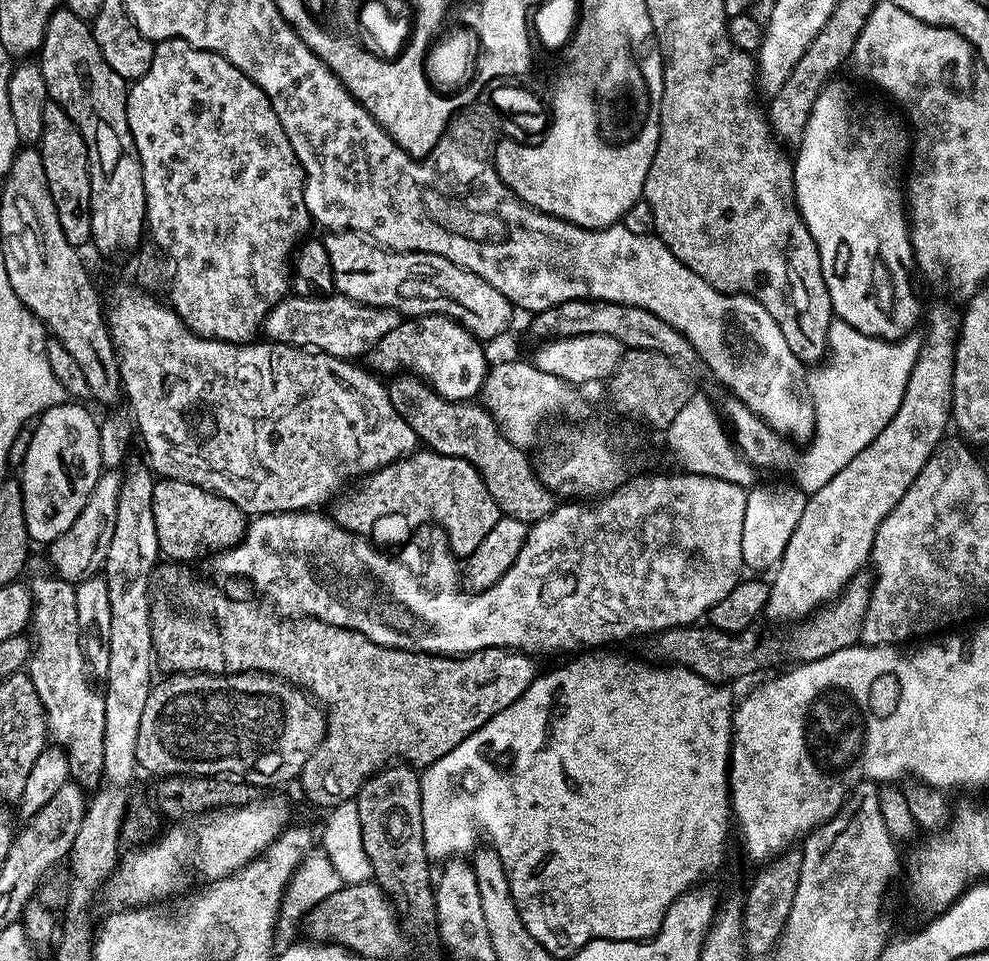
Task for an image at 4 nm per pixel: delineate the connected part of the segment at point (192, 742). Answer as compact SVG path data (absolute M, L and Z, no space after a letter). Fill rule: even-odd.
M185 672L183 674L168 674L163 677L165 680L153 683L149 698L146 699L146 706L143 707L142 720L138 727L136 763L141 769L148 772L157 772L157 777L165 776L222 776L239 777L241 781L263 786L263 784L284 784L287 780L295 781L300 772L306 766L306 762L314 750L322 742L326 731L326 712L317 701L313 700L303 688L297 688L279 680L277 676L269 676L262 672L233 672L231 674L209 674L207 672ZM162 696L184 696L166 702L160 706Z

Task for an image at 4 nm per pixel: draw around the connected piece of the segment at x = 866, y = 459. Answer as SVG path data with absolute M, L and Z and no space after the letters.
M936 304L929 312L927 309L926 320L927 316L928 333L922 336L920 353L910 370L908 385L904 388L898 410L892 415L888 425L877 434L874 442L870 442L870 446L862 450L862 454L854 454L847 466L838 470L838 474L834 474L834 478L830 478L830 482L822 486L822 490L809 495L806 510L802 510L802 519L798 522L794 534L790 534L790 542L775 569L776 577L771 577L767 619L788 620L787 622L805 620L817 608L823 608L831 600L835 600L859 572L865 571L872 555L878 526L882 526L890 510L894 510L894 506L904 497L908 487L918 478L922 466L926 466L928 459L945 439L944 431L950 428L952 419L954 354L956 337L960 334L961 313L955 312L948 304Z

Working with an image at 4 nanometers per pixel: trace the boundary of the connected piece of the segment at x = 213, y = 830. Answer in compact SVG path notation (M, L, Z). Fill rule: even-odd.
M268 796L257 798L250 804L243 804L240 808L222 808L203 819L193 828L180 828L184 826L172 826L165 836L160 836L149 848L136 848L128 857L126 855L119 861L116 870L106 884L106 894L112 906L121 909L143 909L152 899L164 900L175 892L180 892L188 884L188 872L196 871L204 879L204 882L213 882L233 876L246 865L267 853L269 846L284 833L284 829L290 824L292 812L288 804L280 796Z

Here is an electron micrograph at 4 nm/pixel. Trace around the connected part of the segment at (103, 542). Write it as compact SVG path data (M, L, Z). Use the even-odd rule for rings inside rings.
M101 471L86 506L82 506L82 514L74 518L74 526L70 526L70 530L66 530L66 534L59 536L53 544L47 545L48 560L52 563L51 571L61 580L79 582L103 565L114 535L121 479L119 471Z

